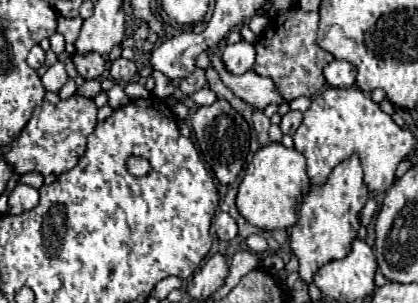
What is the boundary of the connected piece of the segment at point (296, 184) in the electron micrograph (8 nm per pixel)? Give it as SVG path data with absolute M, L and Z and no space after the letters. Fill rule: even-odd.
M268 144L268 146L262 146L254 154L252 162L248 164L246 174L244 174L240 188L238 188L236 206L238 206L240 214L256 228L286 230L298 222L298 206L302 204L302 198L308 194L308 190L310 190L310 178L306 174L306 158L300 152L296 152L294 148L286 148L284 144Z

